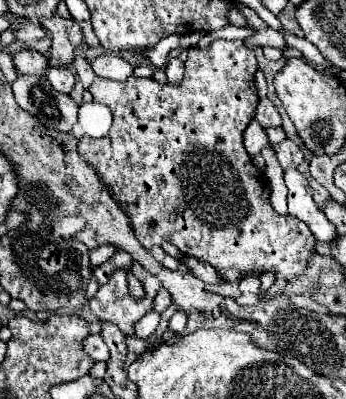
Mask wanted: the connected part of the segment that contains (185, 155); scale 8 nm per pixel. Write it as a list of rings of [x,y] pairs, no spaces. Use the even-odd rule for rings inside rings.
[[[215,39],[207,49],[189,49],[185,77],[179,85],[159,85],[155,79],[141,79],[135,75],[123,83],[95,77],[89,91],[93,101],[107,105],[113,113],[113,127],[103,139],[83,135],[79,143],[81,157],[93,165],[111,187],[121,209],[131,219],[135,237],[145,249],[171,241],[185,255],[197,257],[219,269],[231,283],[239,283],[241,271],[265,273],[269,269],[279,271],[277,279],[295,279],[305,271],[307,259],[315,249],[313,233],[303,221],[273,211],[269,203],[269,181],[265,173],[251,163],[243,147],[243,131],[255,117],[259,105],[255,71],[255,51],[247,49],[243,41]]]

